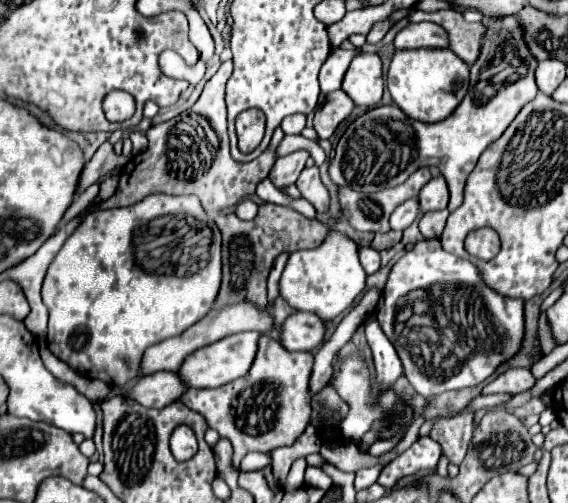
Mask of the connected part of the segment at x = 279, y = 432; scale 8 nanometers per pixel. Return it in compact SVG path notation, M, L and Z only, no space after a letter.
M262 334L260 342L258 342L256 360L244 378L224 384L220 388L210 388L210 390L208 388L190 388L188 392L184 392L180 402L184 402L188 408L200 412L206 418L210 428L214 428L222 438L228 438L232 442L232 446L234 446L232 462L238 468L240 460L248 452L272 452L278 446L288 446L306 430L306 426L310 422L308 378L312 372L312 362L314 362L312 352L288 352L278 340Z

